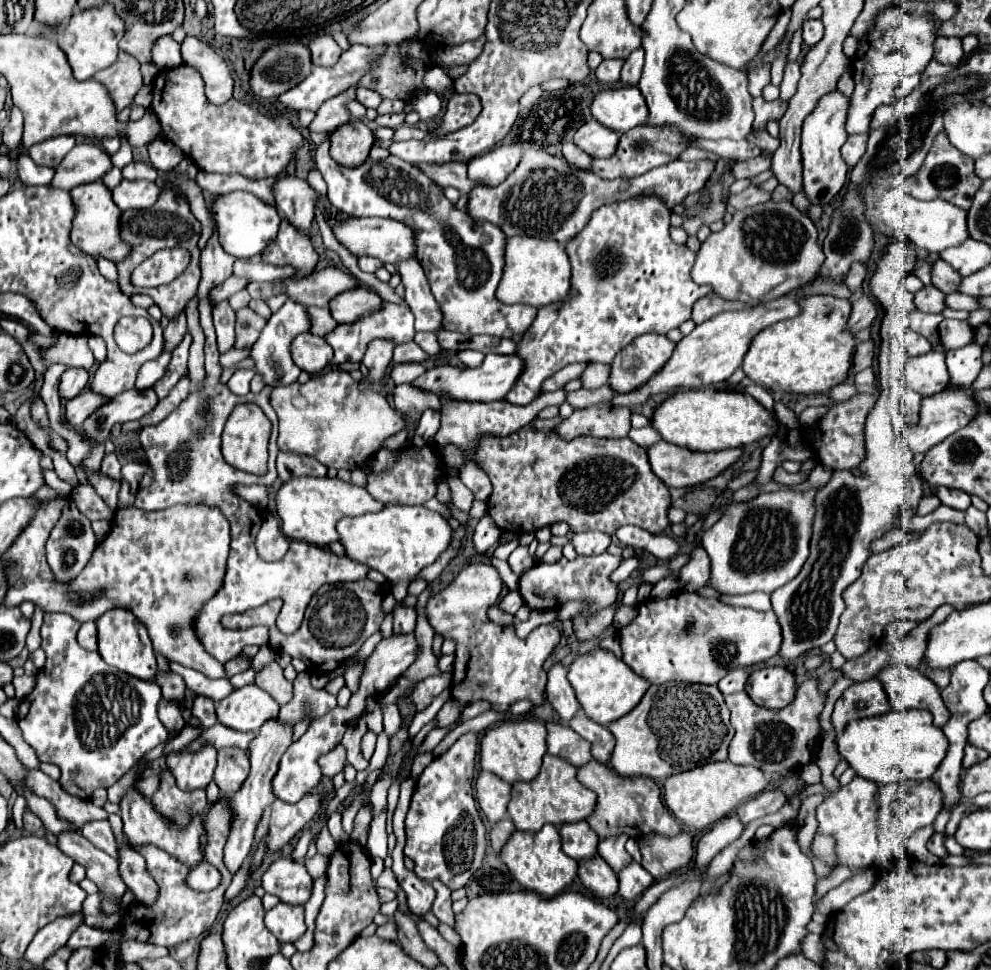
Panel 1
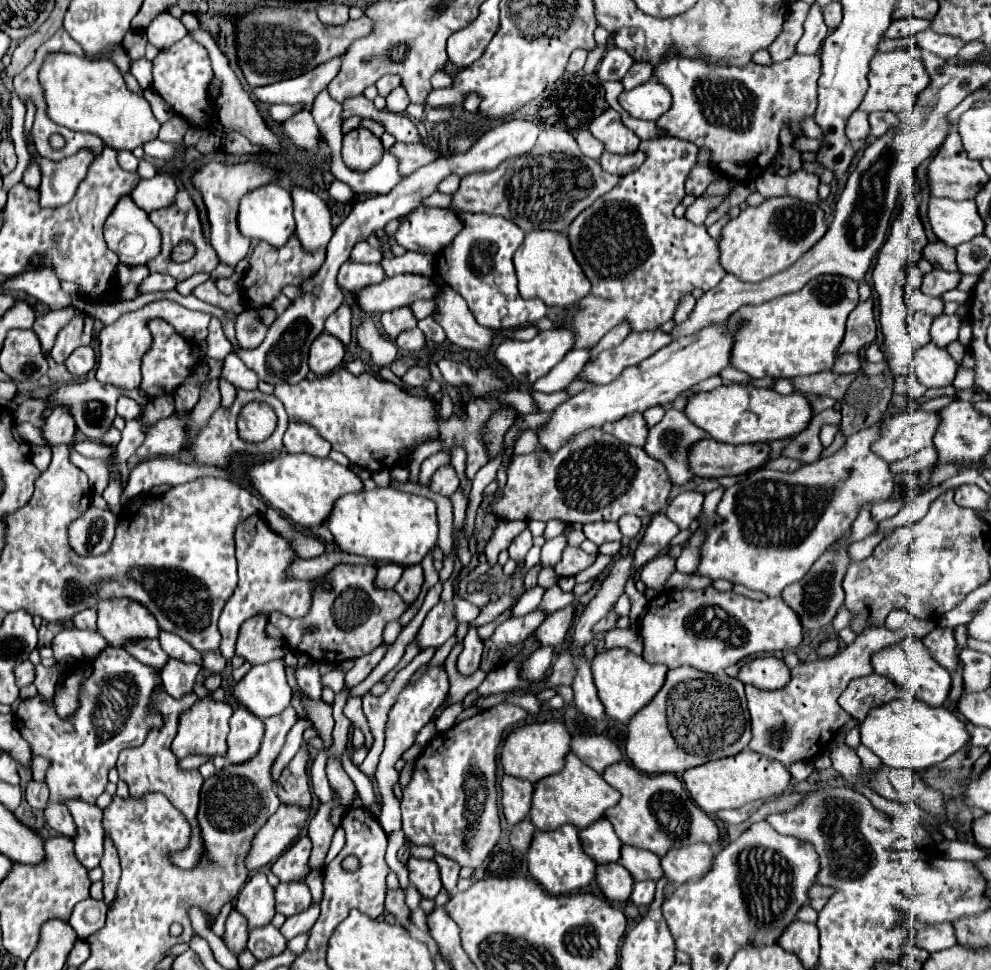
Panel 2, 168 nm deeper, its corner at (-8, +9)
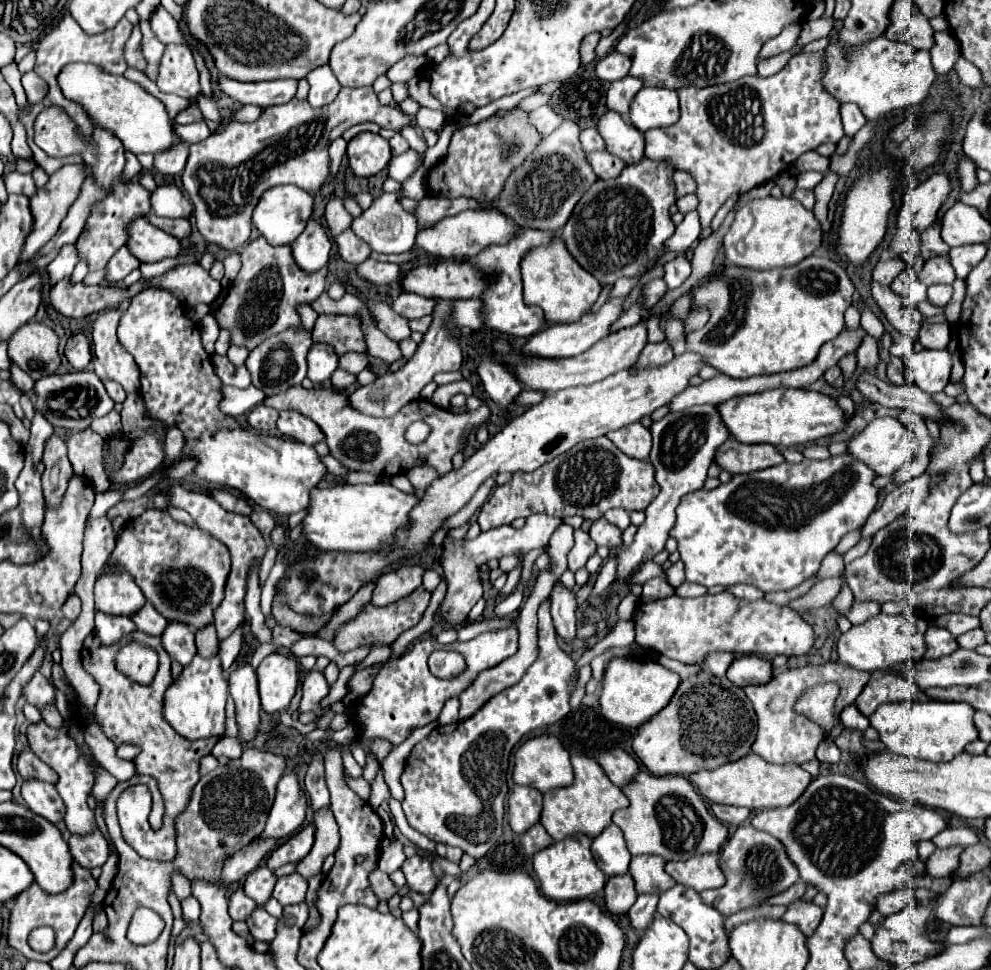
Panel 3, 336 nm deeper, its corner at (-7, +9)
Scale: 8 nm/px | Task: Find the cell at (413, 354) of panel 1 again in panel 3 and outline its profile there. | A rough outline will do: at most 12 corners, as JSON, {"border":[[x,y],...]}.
{"border":[[373,302],[377,326],[391,340],[411,338],[409,322],[391,306]]}

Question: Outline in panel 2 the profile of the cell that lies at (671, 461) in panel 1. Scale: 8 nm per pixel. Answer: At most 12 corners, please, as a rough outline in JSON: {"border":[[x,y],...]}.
{"border":[[724,444],[692,446],[696,476],[740,476],[762,468],[768,444]]}

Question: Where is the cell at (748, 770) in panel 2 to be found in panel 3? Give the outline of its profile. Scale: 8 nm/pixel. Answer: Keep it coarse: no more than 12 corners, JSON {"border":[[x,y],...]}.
{"border":[[755,752],[689,780],[711,804],[793,804],[811,774]]}

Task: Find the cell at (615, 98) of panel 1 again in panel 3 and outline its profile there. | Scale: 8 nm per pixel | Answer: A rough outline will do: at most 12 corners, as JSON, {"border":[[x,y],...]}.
{"border":[[641,88],[629,122],[641,132],[677,122],[677,92]]}

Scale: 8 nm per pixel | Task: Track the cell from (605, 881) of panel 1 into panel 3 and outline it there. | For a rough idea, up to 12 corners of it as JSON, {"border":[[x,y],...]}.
{"border":[[629,874],[609,876],[605,906],[625,914],[637,898]]}

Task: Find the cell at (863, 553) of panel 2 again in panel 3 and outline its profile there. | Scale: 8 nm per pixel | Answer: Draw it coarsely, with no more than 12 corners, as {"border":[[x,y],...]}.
{"border":[[843,574],[817,582],[789,606],[797,612],[827,606],[845,582]]}

